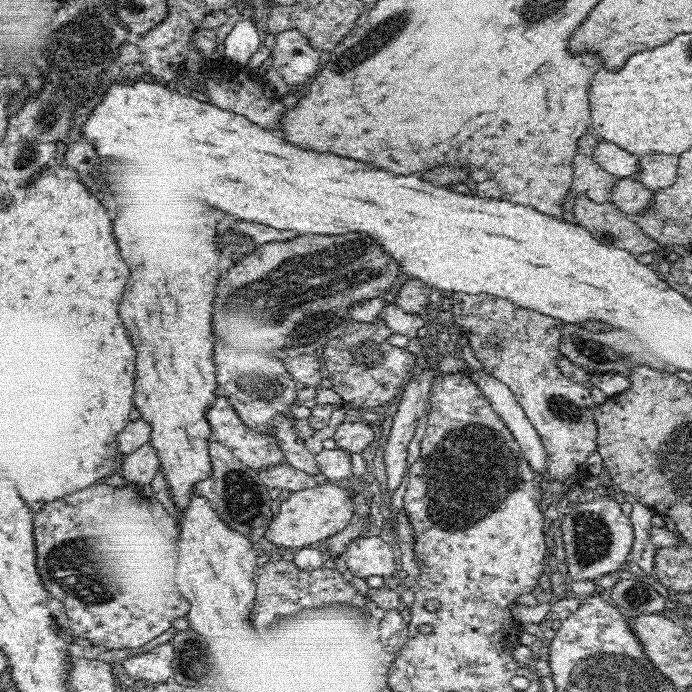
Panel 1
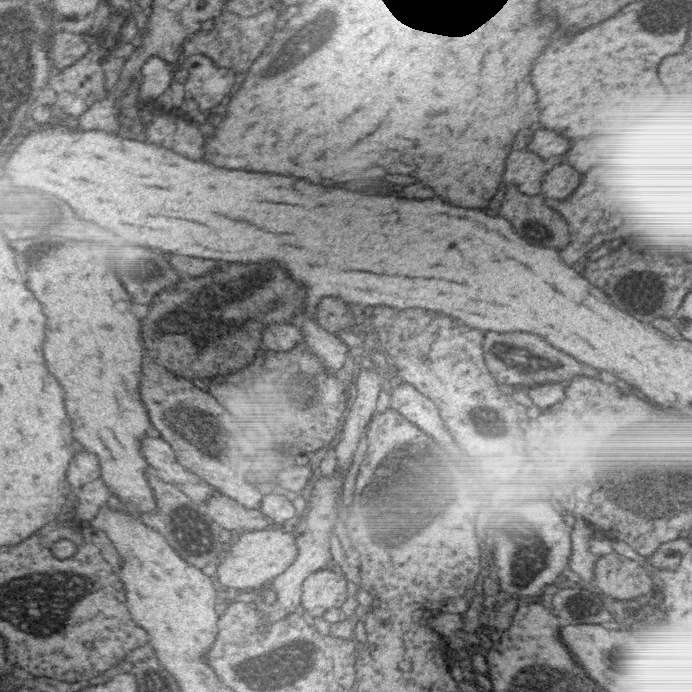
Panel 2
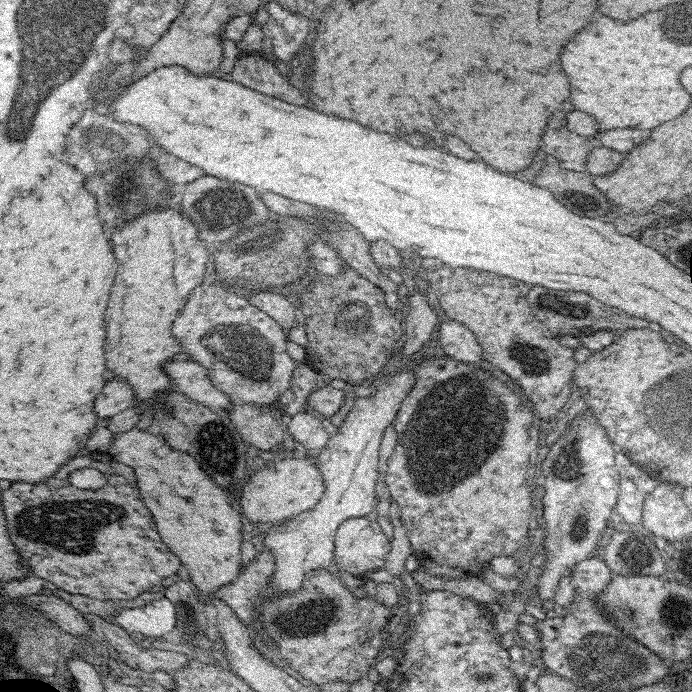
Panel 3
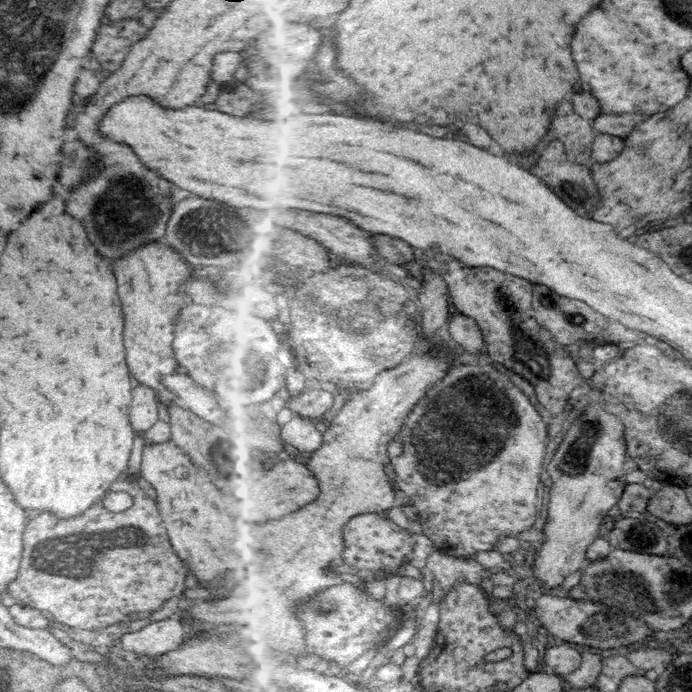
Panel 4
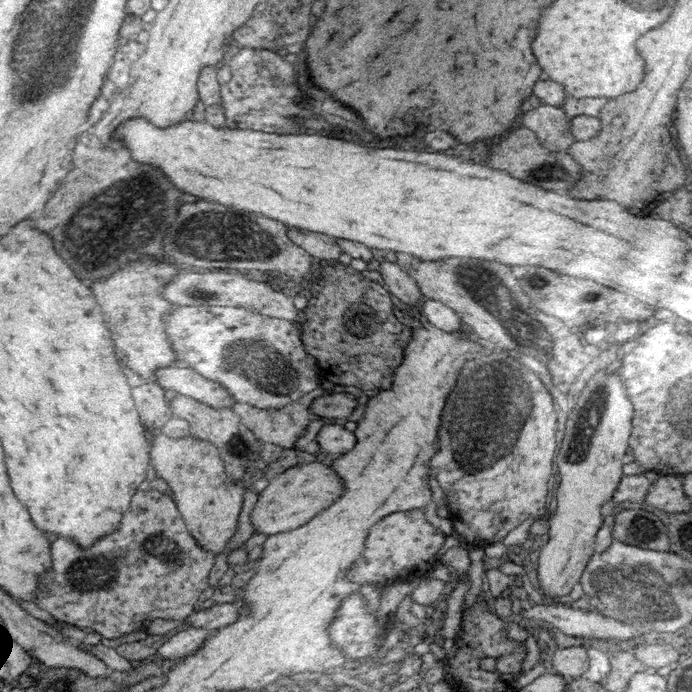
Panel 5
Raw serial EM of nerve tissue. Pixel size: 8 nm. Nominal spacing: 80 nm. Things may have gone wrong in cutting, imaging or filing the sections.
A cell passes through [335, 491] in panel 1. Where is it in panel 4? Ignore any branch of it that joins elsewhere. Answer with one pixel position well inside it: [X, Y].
[264, 495]

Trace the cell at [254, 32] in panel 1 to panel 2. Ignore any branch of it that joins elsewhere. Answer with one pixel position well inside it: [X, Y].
[157, 80]

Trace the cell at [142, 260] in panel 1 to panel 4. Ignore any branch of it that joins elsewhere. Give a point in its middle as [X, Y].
[148, 288]

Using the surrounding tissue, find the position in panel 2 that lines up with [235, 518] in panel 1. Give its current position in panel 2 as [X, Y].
[191, 559]

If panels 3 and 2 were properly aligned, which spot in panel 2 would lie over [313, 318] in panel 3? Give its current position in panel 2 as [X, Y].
[265, 398]

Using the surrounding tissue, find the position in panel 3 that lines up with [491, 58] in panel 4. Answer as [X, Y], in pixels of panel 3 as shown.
[469, 72]

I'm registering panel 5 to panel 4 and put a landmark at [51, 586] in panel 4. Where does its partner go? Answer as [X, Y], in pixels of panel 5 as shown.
[90, 603]

